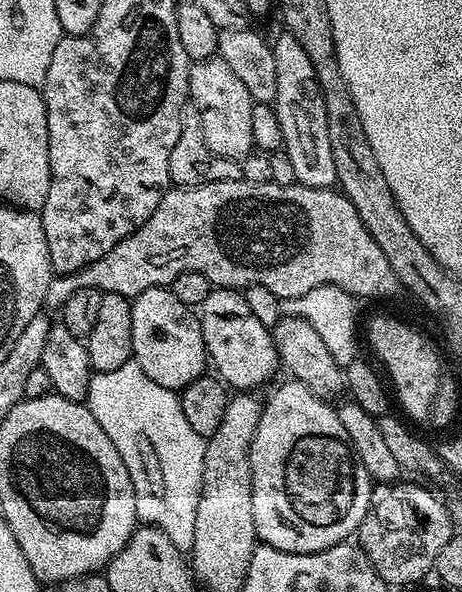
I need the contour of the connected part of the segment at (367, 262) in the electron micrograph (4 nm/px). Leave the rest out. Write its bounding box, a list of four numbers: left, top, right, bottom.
[44,180,405,310]

